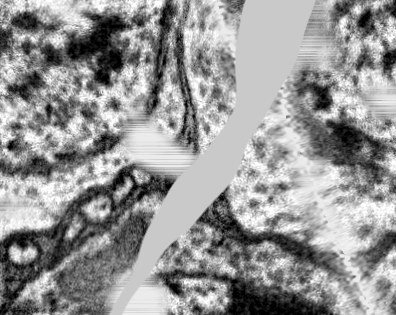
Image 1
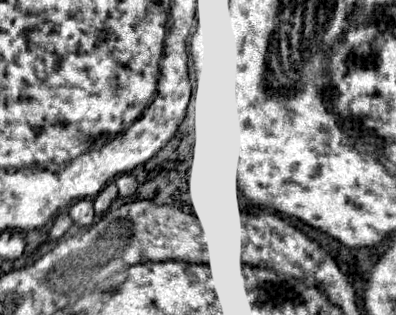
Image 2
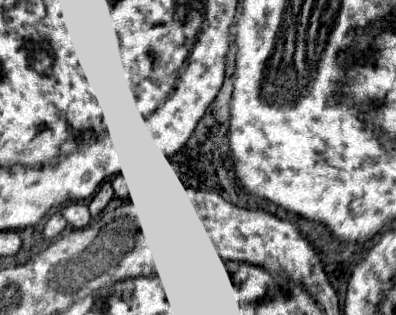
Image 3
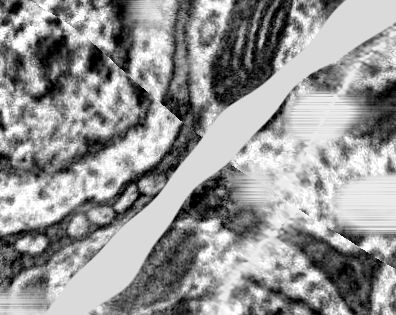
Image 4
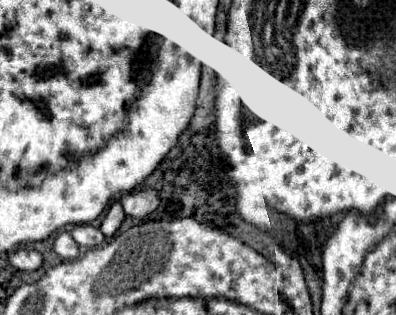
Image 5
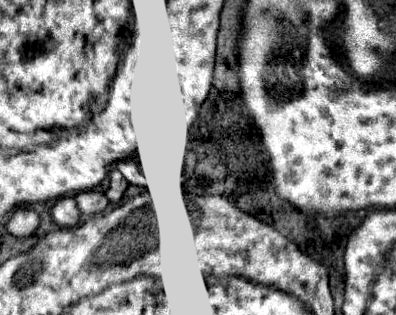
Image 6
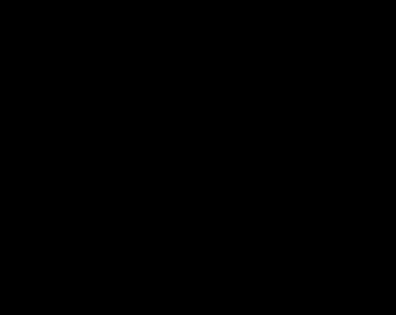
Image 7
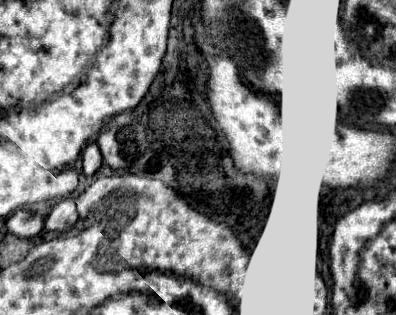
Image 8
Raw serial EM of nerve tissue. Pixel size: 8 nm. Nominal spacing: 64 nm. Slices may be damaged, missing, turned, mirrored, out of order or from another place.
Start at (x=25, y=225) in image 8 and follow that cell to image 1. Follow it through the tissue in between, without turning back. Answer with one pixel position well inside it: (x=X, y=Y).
(x=20, y=253)

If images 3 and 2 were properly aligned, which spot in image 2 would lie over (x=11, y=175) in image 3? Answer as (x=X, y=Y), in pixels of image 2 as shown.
(x=16, y=174)

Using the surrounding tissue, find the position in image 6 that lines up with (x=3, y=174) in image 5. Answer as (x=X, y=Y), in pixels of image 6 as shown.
(x=3, y=150)

